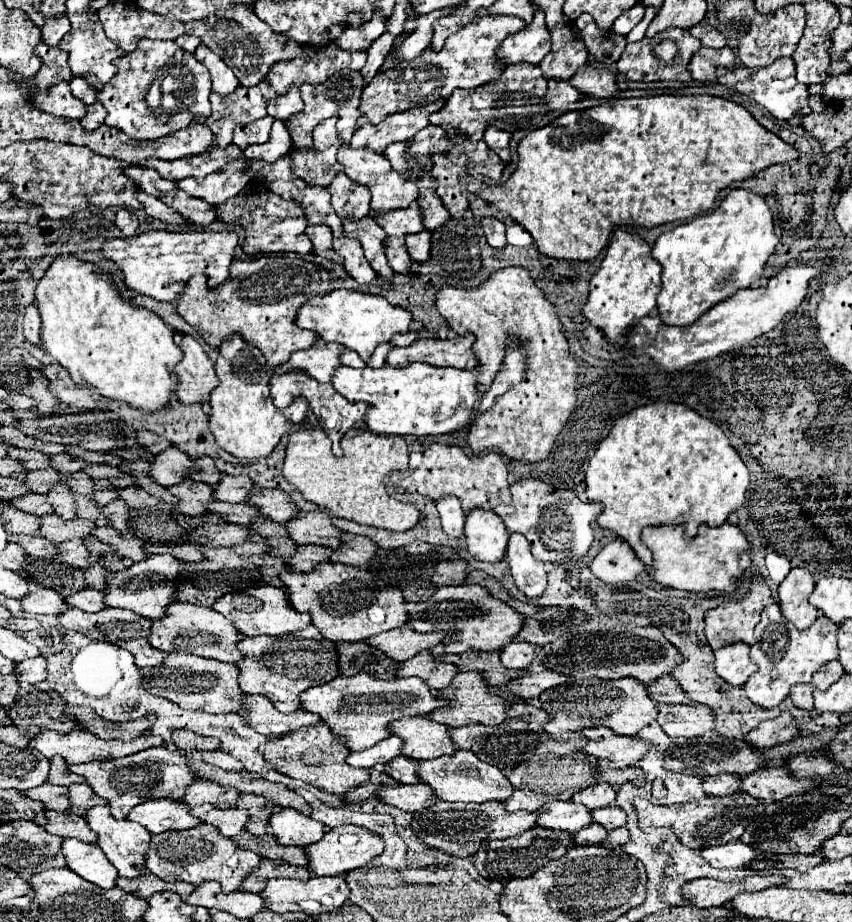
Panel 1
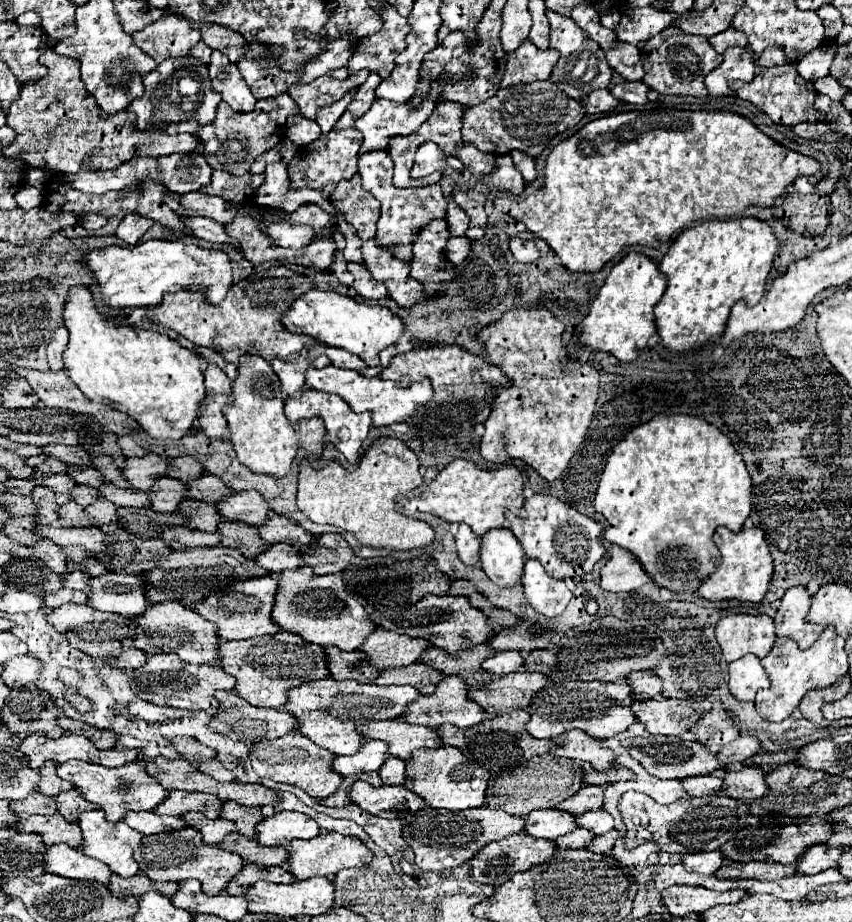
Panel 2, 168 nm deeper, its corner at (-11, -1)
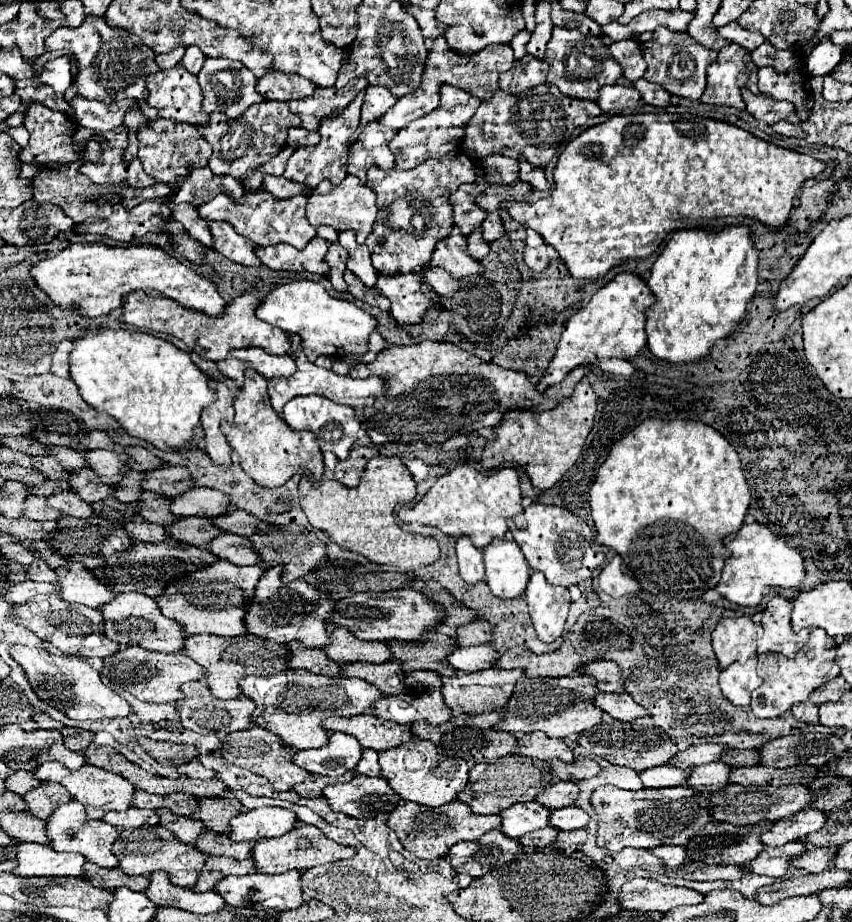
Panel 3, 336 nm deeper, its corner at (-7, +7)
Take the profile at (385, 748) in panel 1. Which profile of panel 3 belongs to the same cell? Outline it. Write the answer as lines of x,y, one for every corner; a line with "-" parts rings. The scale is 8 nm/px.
332,733
330,743
320,749
306,749
294,755
294,763
308,769
314,775
344,775
358,765
362,747
354,735

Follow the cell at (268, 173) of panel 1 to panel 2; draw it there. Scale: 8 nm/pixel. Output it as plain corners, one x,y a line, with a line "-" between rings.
338,215
338,227
342,229
342,235
344,235
346,241
348,241
348,245
346,245
346,249
344,249
344,257
346,257
348,261
352,261
352,263
364,263
364,261
362,261
362,253
360,253
362,241
358,239
354,227
346,225
344,219
342,219
342,215

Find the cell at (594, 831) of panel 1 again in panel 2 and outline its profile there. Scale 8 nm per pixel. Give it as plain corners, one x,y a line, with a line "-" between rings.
578,827
578,829
570,831
568,835
558,837
554,843
556,843
558,849
582,849
582,847
584,847
592,837
594,837
594,835
590,835
590,831

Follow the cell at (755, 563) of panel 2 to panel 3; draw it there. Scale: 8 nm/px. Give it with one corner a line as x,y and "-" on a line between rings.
752,523
730,535
732,555
726,559
722,579
714,587
724,599
736,605
758,605
766,587
798,587
804,579
804,559
798,549
780,541
766,525

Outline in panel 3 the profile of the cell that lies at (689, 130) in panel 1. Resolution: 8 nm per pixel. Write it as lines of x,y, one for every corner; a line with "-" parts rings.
632,113
632,115
612,115
608,117
608,121
600,123
600,125
594,125
594,127
588,127
584,129
574,141
570,141
564,151
560,153
558,157
558,163
554,167
554,189
548,191
548,195
528,203
528,201
508,201
506,203
506,211
508,215
518,221
520,225
524,227
530,227
534,229
536,233
540,233
544,237
544,241
548,245
552,245
558,253
560,253
560,259
566,263
568,271
572,277
582,277
582,279
598,279
598,277
604,277
608,273
610,267
614,267
618,261
622,259
642,259
642,257
648,257
656,251
656,247
664,241
664,237
678,229
682,223
688,223
688,221
696,221
696,219
710,219
710,217
726,217
726,215
732,215
732,217
756,217
758,221
762,221
764,225
768,227
782,227
788,217
790,217
790,209
792,209
792,199
796,197
796,191
798,187
808,179
808,177
816,177
824,171
824,163
810,157
810,155
804,155
804,153
798,153
798,151
792,151
792,149
784,149
784,147
776,147
772,143
766,143
758,137
754,137
752,133
732,125
732,123
726,123
726,121
716,121
716,119
700,119
700,117
692,117
692,119
668,119
666,115
654,115
654,113

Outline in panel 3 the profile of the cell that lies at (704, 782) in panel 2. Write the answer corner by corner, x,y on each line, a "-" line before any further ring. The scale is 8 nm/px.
660,765
640,773
644,787
654,787
654,789
686,785
686,775
690,775
690,771
682,771
680,767
674,765

